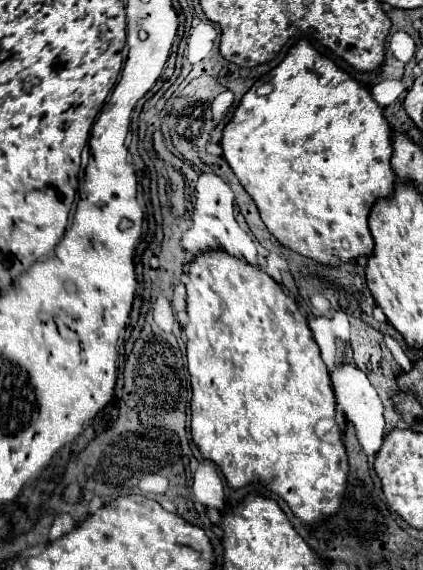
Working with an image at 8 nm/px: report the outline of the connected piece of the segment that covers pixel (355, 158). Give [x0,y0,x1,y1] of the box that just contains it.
[221,39,395,265]

